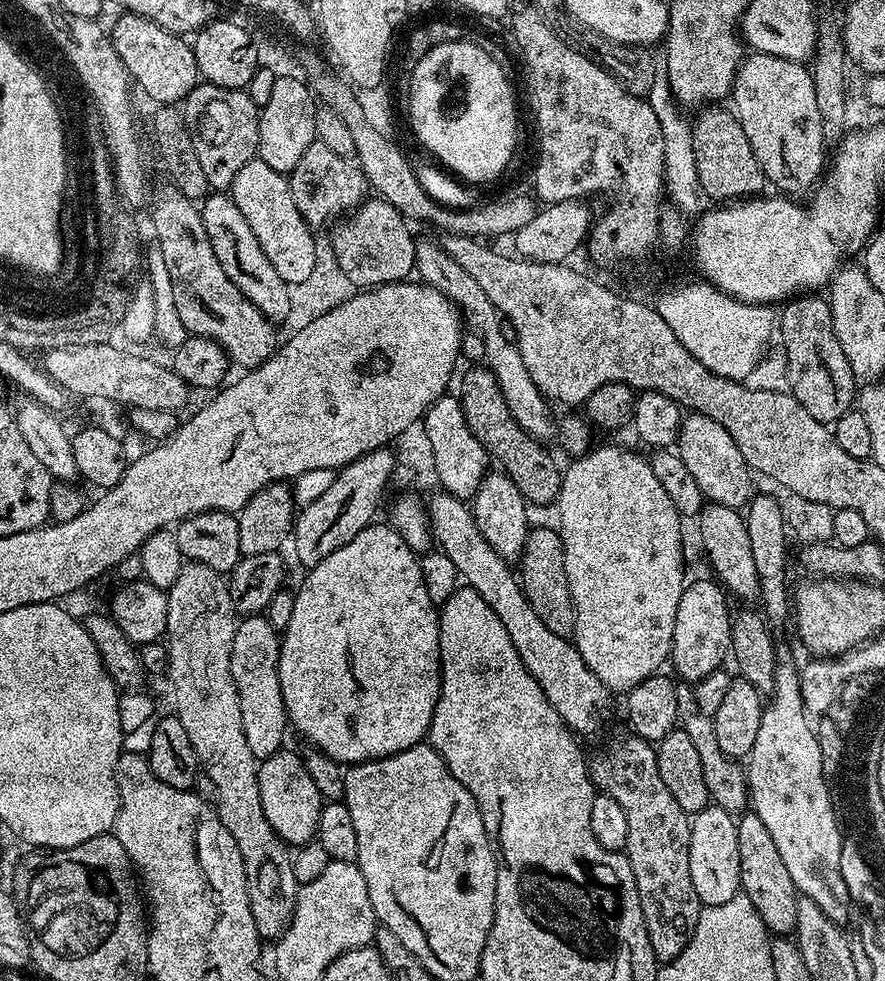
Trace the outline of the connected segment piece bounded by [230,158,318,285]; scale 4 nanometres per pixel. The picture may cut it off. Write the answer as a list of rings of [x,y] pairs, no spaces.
[[[259,158],[246,162],[238,174],[234,174],[234,182],[230,189],[232,201],[242,210],[242,218],[246,218],[250,230],[254,230],[254,238],[258,238],[258,246],[266,253],[266,258],[274,265],[274,270],[278,270],[278,278],[282,278],[287,285],[303,282],[310,278],[314,271],[315,256],[318,245],[314,237],[313,229],[309,228],[308,223],[298,214],[298,206],[294,206],[292,191],[288,185],[288,176],[278,170],[270,170],[266,162]]]

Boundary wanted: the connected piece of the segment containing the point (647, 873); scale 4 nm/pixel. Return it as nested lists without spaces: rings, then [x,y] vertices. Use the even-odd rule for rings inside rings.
[[[627,735],[610,741],[596,757],[591,757],[590,771],[592,782],[597,789],[603,795],[614,798],[614,802],[618,802],[618,806],[622,806],[622,810],[626,813],[628,841],[624,852],[634,870],[638,898],[642,902],[642,914],[646,918],[646,930],[650,934],[650,946],[657,961],[667,962],[678,958],[678,954],[686,950],[686,942],[690,942],[694,926],[698,926],[702,907],[698,894],[694,894],[694,882],[690,882],[688,869],[688,847],[692,826],[689,813],[684,812],[682,806],[674,802],[674,798],[670,798],[670,790],[666,790],[666,782],[662,782],[655,747],[638,735]]]

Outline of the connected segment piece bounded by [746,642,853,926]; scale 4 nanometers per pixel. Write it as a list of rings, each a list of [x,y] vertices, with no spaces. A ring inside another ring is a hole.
[[[783,642],[776,646],[774,690],[767,701],[751,756],[746,760],[748,795],[751,811],[762,818],[762,826],[770,830],[778,854],[794,878],[797,893],[814,902],[826,918],[844,926],[848,920],[851,894],[839,869],[840,832],[823,774],[822,750],[814,731],[810,713],[804,707],[800,686],[800,668],[792,661],[792,652]]]

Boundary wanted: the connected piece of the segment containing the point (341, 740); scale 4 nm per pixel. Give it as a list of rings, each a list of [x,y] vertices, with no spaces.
[[[373,522],[367,528],[363,528],[358,534],[354,534],[354,538],[350,538],[350,542],[346,542],[346,546],[342,546],[338,550],[334,550],[334,554],[330,554],[330,558],[322,558],[322,562],[318,562],[318,566],[307,569],[304,581],[300,584],[300,589],[294,592],[294,610],[290,613],[290,626],[282,629],[280,638],[280,657],[278,658],[278,682],[282,686],[282,698],[284,705],[288,711],[288,722],[293,729],[297,728],[302,735],[309,741],[311,747],[320,749],[322,754],[326,754],[330,758],[334,758],[339,764],[351,766],[361,764],[367,760],[377,760],[378,758],[386,758],[390,754],[398,754],[402,750],[406,750],[410,746],[421,743],[427,737],[428,727],[432,725],[432,715],[434,714],[434,706],[440,697],[440,617],[438,615],[437,605],[433,604],[430,594],[426,594],[426,582],[422,582],[422,570],[420,569],[420,561],[417,553],[412,551],[412,547],[402,539],[400,533],[387,523]]]

